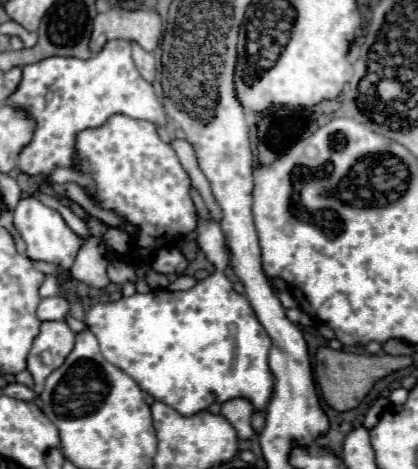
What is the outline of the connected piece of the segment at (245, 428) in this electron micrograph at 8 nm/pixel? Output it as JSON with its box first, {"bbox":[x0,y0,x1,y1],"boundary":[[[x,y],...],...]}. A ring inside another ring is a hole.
{"bbox":[222,399,254,439],"boundary":[[[230,399],[222,405],[222,417],[228,419],[228,423],[236,429],[240,439],[250,439],[254,435],[252,429],[252,405],[246,399]]]}

